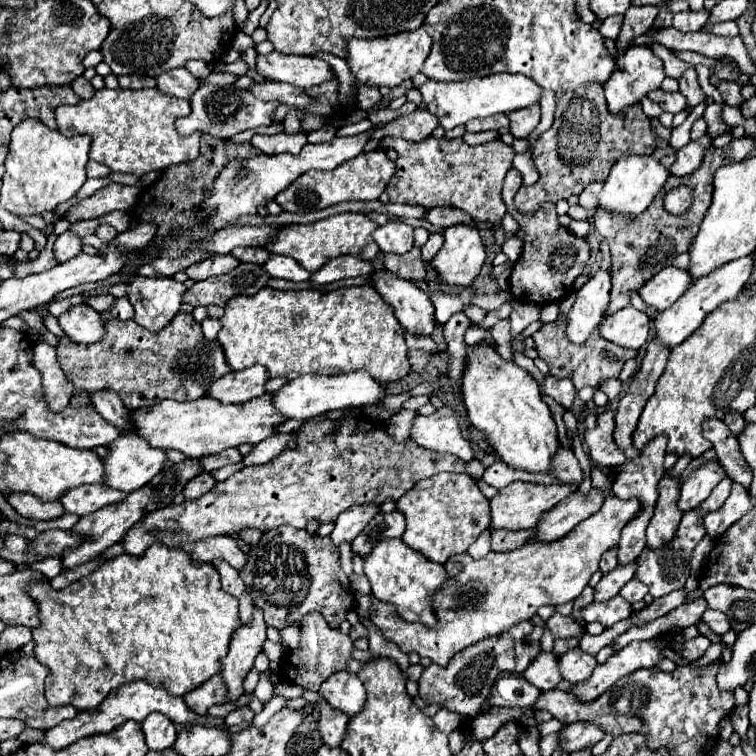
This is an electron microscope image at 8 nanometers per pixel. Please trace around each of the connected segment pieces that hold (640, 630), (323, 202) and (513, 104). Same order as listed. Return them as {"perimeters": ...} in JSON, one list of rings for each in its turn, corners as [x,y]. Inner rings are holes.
{"perimeters":[[[[694,599],[690,603],[684,603],[680,605],[678,609],[670,611],[668,615],[664,617],[658,617],[656,621],[650,621],[650,625],[644,625],[644,627],[630,627],[626,633],[618,635],[610,647],[612,651],[620,651],[622,647],[626,647],[630,641],[636,641],[636,639],[652,639],[660,633],[666,633],[666,631],[672,631],[672,629],[686,629],[690,625],[696,625],[698,619],[702,617],[702,613],[708,609],[706,601],[704,599]]],[[[384,151],[360,153],[358,157],[338,165],[332,171],[306,171],[284,193],[276,197],[276,203],[290,213],[308,213],[342,201],[372,201],[382,195],[392,175],[394,175],[394,163],[386,157]]],[[[496,73],[492,77],[482,79],[468,79],[460,83],[444,83],[444,81],[426,81],[420,87],[422,99],[430,113],[440,119],[444,129],[452,129],[456,125],[464,125],[474,117],[492,117],[496,113],[510,113],[516,109],[524,109],[536,105],[542,97],[542,87],[536,85],[530,77],[524,75],[510,75],[510,73]]]]}

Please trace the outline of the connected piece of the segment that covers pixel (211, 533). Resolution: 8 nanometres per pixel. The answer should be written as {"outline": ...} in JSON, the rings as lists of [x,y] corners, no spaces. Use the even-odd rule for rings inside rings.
{"outline":[[[312,417],[312,419],[304,421],[304,427],[300,427],[300,429],[296,431],[296,449],[286,447],[276,459],[272,459],[272,461],[268,461],[268,463],[264,463],[264,465],[252,465],[252,467],[244,467],[244,469],[240,469],[238,473],[234,473],[234,475],[228,477],[226,481],[216,483],[206,495],[202,495],[202,497],[198,497],[198,499],[186,499],[186,501],[180,503],[180,505],[168,505],[168,507],[164,507],[164,509],[158,509],[158,511],[148,513],[142,521],[138,521],[138,523],[136,523],[136,525],[124,535],[122,543],[124,543],[124,551],[126,551],[128,555],[144,555],[146,549],[148,549],[150,545],[154,545],[154,543],[164,543],[164,545],[168,545],[168,547],[180,547],[182,551],[192,553],[192,549],[196,547],[196,543],[200,543],[200,541],[204,541],[204,539],[218,537],[218,535],[238,537],[238,533],[240,533],[242,529],[250,529],[250,527],[260,529],[262,533],[266,533],[266,531],[276,529],[276,527],[280,527],[280,525],[292,525],[292,527],[296,527],[296,529],[304,529],[304,527],[308,525],[308,521],[312,521],[312,519],[316,519],[318,523],[334,523],[336,517],[338,517],[342,511],[350,509],[352,505],[376,505],[376,507],[380,507],[386,499],[398,501],[398,499],[400,499],[404,493],[408,493],[408,491],[410,491],[420,479],[428,479],[428,477],[432,477],[432,475],[436,475],[436,473],[442,473],[442,471],[464,473],[464,471],[466,471],[466,463],[460,461],[458,457],[452,457],[452,455],[444,455],[444,453],[436,453],[436,451],[424,449],[424,447],[416,445],[416,441],[410,441],[410,439],[404,441],[404,443],[398,443],[398,441],[394,441],[394,439],[386,433],[386,427],[382,427],[382,425],[374,425],[374,423],[372,423],[370,419],[366,419],[366,417],[348,417],[348,419],[340,421],[340,427],[336,427],[336,423],[330,421],[330,419],[324,419],[324,417]]]}

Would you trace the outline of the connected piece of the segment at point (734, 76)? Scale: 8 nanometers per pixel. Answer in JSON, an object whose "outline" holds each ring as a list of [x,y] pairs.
{"outline":[[[720,57],[720,59],[716,59],[718,63],[716,63],[716,67],[712,69],[712,73],[710,73],[710,83],[716,87],[720,81],[734,81],[734,83],[738,83],[738,79],[740,79],[740,69],[738,69],[738,65],[736,65],[736,61],[732,61],[730,57]]]}

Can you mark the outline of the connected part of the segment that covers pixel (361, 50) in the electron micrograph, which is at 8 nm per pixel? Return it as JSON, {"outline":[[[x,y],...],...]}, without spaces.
{"outline":[[[424,27],[416,31],[404,31],[390,37],[378,37],[378,39],[352,39],[346,45],[348,51],[348,65],[352,73],[358,77],[358,85],[366,83],[372,87],[398,87],[402,81],[412,79],[422,63],[426,61],[432,47],[432,37]]]}

